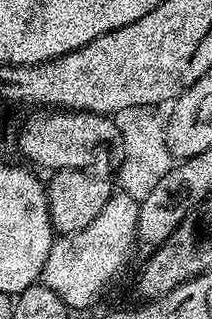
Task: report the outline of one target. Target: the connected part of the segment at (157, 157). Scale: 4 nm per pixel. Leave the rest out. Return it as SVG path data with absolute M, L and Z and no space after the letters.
M175 100L162 101L149 106L130 107L113 114L115 125L121 131L123 160L117 170L120 189L138 203L149 196L175 165L174 157L168 150L167 130L172 117Z

